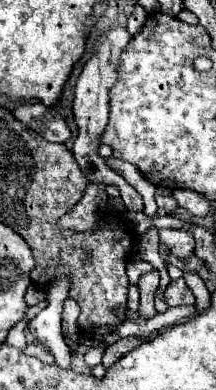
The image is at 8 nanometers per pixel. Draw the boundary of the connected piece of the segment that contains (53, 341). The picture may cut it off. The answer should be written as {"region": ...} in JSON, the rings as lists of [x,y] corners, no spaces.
{"region":[[[68,278],[54,282],[46,292],[48,306],[40,314],[36,314],[28,324],[28,330],[32,332],[32,336],[38,338],[52,352],[52,356],[56,358],[56,364],[60,368],[70,368],[70,348],[66,346],[62,328],[60,328],[62,304],[66,300],[68,288],[70,288]]]}

